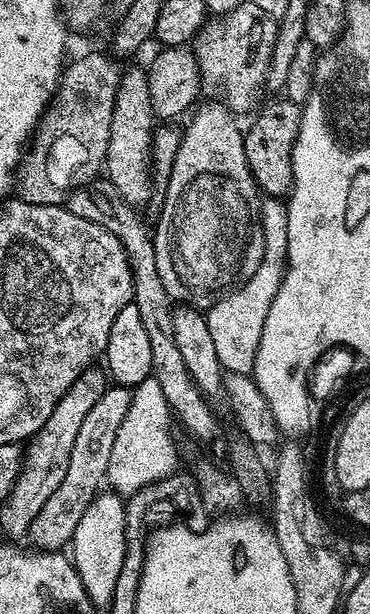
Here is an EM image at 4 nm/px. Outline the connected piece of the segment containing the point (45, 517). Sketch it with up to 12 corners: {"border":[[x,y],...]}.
{"border":[[106,387],[67,473],[29,529],[36,549],[72,543],[102,493],[132,391]]}

